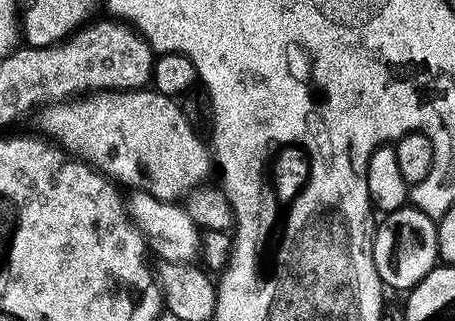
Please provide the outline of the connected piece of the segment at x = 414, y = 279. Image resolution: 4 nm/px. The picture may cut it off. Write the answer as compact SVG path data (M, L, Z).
M404 206L396 212L388 212L382 217L383 221L378 221L373 235L373 262L377 266L379 279L383 281L388 289L403 288L410 290L416 288L418 284L426 278L436 267L439 260L439 251L437 250L437 224L434 219L426 216L421 210L414 206Z

